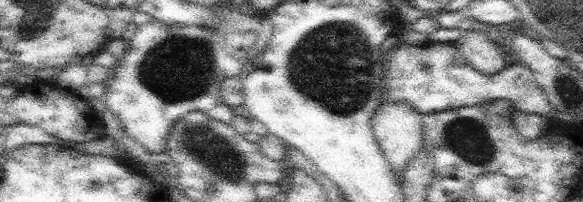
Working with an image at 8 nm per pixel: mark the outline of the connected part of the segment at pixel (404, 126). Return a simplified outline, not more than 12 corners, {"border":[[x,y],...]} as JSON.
{"border":[[383,101],[375,138],[395,172],[423,146],[424,115]]}

